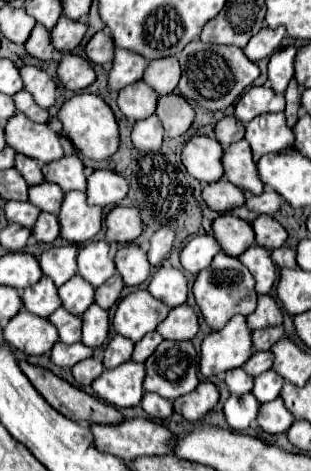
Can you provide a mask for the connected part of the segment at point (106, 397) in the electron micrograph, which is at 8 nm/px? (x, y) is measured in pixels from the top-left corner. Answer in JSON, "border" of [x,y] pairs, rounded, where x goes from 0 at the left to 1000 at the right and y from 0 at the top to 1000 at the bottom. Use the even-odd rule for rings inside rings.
{"border":[[[408,766],[370,783],[338,783],[293,822],[318,847],[363,864],[434,864],[460,843],[460,800],[466,779]]]}

